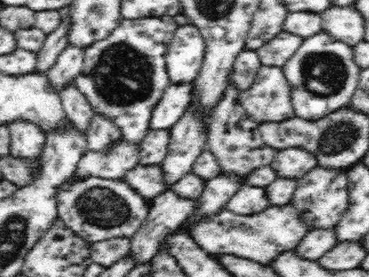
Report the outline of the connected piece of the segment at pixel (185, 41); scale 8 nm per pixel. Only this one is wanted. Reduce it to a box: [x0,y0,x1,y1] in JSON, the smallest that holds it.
[166,25,205,83]

